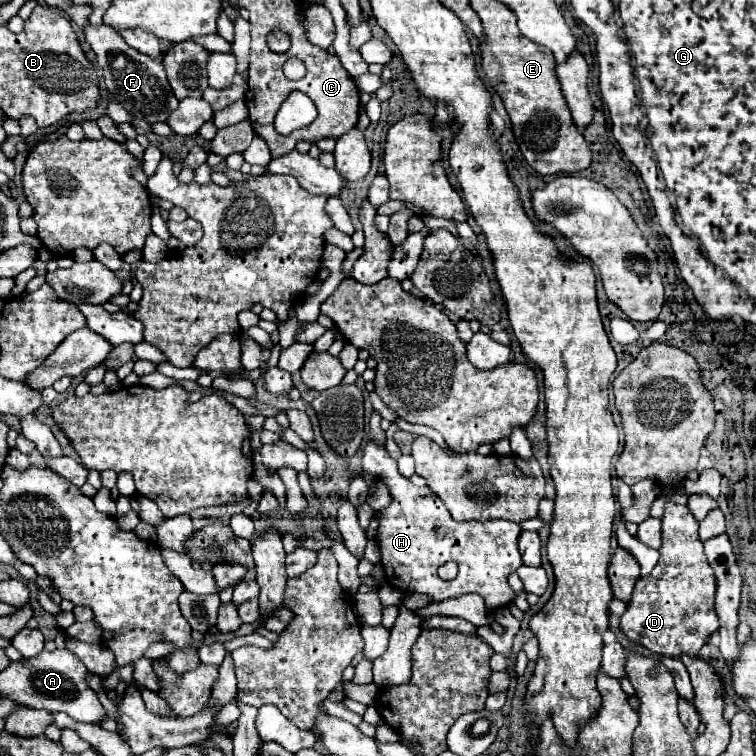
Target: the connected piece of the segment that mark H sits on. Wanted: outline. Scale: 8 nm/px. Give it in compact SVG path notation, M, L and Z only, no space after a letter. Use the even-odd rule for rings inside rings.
M368 441L364 449L362 467L366 473L384 481L392 493L392 503L378 515L380 527L376 535L382 555L380 563L386 571L386 581L392 587L404 593L426 593L432 601L478 593L484 597L488 609L506 607L514 599L508 575L522 565L518 551L518 537L522 529L518 523L502 519L490 523L458 523L450 519L442 499L438 499L430 487L416 487L410 479L400 475L396 461L374 441ZM446 561L456 561L460 567L454 581L442 581L436 573L436 569Z

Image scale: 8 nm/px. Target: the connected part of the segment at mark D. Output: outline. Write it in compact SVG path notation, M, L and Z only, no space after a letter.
M672 501L666 503L666 511L662 517L662 547L660 547L660 561L652 569L650 575L640 577L634 595L628 603L624 617L620 617L620 629L630 639L646 647L656 655L670 655L678 657L682 651L688 655L698 655L700 649L706 645L708 637L720 629L718 615L714 611L716 599L716 577L706 559L704 543L698 537L698 521L684 505L674 505Z

